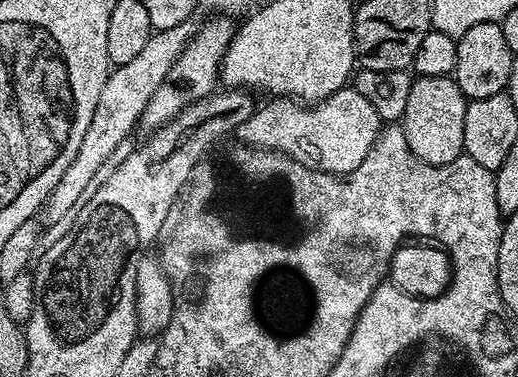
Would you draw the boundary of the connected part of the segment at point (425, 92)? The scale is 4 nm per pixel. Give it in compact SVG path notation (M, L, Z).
M452 76L417 77L411 87L411 96L407 99L407 111L401 116L399 125L405 130L405 138L413 154L428 165L446 165L463 155L463 115L467 99Z

